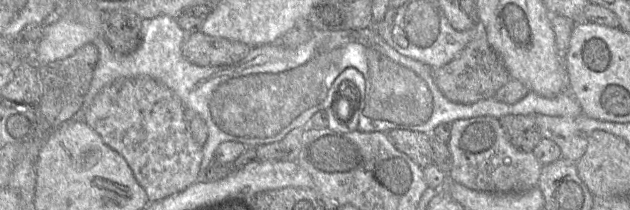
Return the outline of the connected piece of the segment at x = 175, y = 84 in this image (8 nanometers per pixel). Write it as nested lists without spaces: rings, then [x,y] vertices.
[[[159,16],[152,19],[142,19],[141,23],[142,27],[142,43],[139,48],[131,53],[131,54],[120,54],[113,51],[109,45],[106,43],[102,34],[99,34],[92,44],[98,50],[98,61],[94,70],[93,78],[91,81],[90,88],[84,98],[84,102],[77,116],[72,119],[83,119],[84,115],[89,108],[94,97],[107,85],[112,84],[115,81],[125,78],[131,78],[136,76],[150,76],[159,82],[163,83],[169,89],[171,89],[182,101],[185,109],[189,108],[197,112],[206,122],[208,127],[208,137],[205,144],[202,146],[202,161],[200,165],[200,177],[203,179],[203,172],[206,168],[214,161],[214,152],[216,148],[223,142],[239,142],[244,144],[246,147],[257,147],[263,144],[269,144],[273,142],[280,142],[291,130],[295,128],[307,128],[310,123],[311,117],[320,110],[326,110],[331,107],[335,102],[343,105],[344,102],[350,100],[351,103],[355,100],[355,111],[356,111],[356,103],[358,110],[358,127],[357,131],[360,132],[384,132],[388,133],[390,130],[394,129],[403,129],[403,130],[411,130],[415,132],[422,132],[425,134],[431,134],[432,131],[440,124],[443,123],[452,123],[456,120],[460,119],[469,119],[481,116],[491,116],[499,119],[505,115],[549,115],[549,116],[561,116],[561,117],[576,117],[581,115],[582,108],[576,98],[571,94],[570,91],[565,91],[560,93],[552,98],[547,98],[541,96],[535,92],[529,91],[524,98],[518,101],[515,104],[506,104],[503,102],[499,102],[494,98],[488,98],[480,100],[473,104],[459,104],[454,103],[448,100],[439,90],[437,85],[435,84],[432,76],[432,68],[426,64],[403,56],[394,48],[392,48],[389,44],[386,43],[382,37],[375,30],[375,25],[372,27],[364,28],[364,29],[356,29],[356,30],[339,30],[339,31],[323,31],[323,30],[315,30],[314,35],[310,40],[306,43],[295,47],[288,48],[284,47],[279,43],[271,43],[266,45],[260,45],[257,47],[252,47],[249,54],[241,61],[232,64],[232,65],[223,65],[223,66],[198,66],[188,61],[182,52],[182,47],[187,37],[187,33],[179,26],[176,19],[170,16]]]

